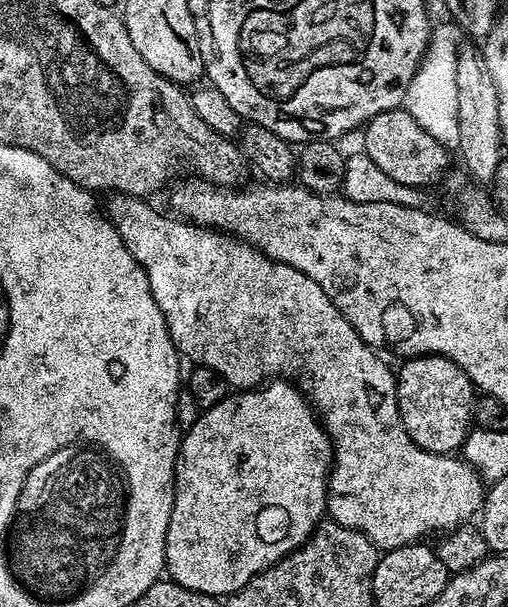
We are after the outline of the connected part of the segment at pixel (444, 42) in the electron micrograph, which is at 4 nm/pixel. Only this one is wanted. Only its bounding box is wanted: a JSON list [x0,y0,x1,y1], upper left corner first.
[402,22,464,149]

